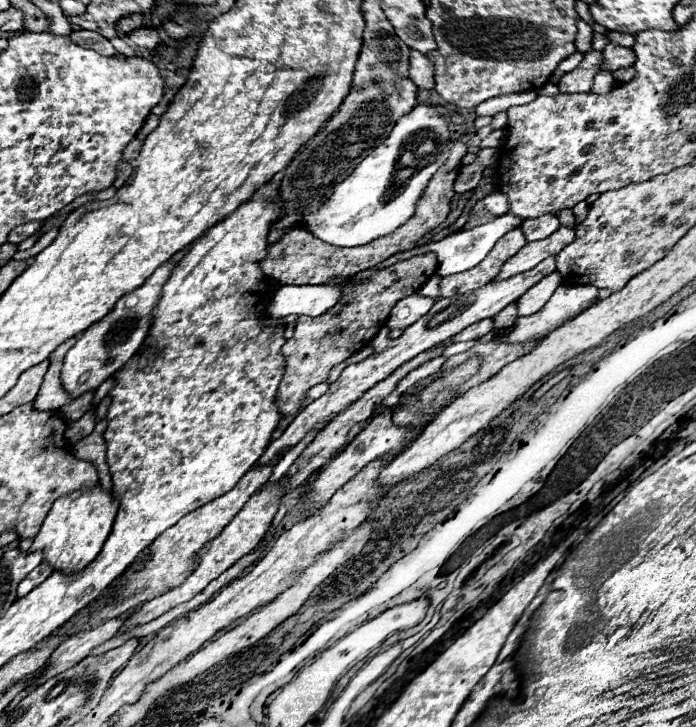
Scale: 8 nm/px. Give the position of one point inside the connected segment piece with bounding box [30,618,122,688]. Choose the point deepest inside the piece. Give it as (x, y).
(76, 648)

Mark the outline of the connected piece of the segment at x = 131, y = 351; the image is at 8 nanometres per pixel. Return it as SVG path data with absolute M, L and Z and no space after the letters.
M172 262L162 264L140 288L122 296L122 300L116 302L114 310L106 314L100 322L92 324L68 350L68 354L64 356L64 366L62 366L62 382L64 382L64 390L68 392L72 400L90 390L96 390L104 380L108 380L116 370L120 370L136 354L136 350L144 342L144 336L150 328L152 308L158 304L160 290L166 284L172 268L174 268Z

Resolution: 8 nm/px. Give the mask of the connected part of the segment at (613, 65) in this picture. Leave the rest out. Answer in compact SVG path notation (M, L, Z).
M608 44L602 54L604 54L604 68L610 72L620 70L620 68L630 68L636 62L634 50L628 50L620 44Z

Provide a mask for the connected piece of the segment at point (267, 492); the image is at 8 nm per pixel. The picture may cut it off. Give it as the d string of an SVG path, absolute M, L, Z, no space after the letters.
M280 484L262 486L262 488L244 504L244 508L236 514L236 518L222 530L222 534L216 536L210 544L206 544L206 548L202 548L202 552L200 552L200 564L198 564L198 568L186 578L186 582L184 582L182 586L178 586L178 588L174 588L174 590L170 590L170 592L166 592L166 594L154 598L154 600L144 602L144 604L138 608L138 612L126 622L126 626L124 626L120 632L130 630L130 628L134 628L136 624L146 624L146 622L150 622L150 620L162 616L164 612L172 610L174 606L192 600L192 598L194 598L198 592L202 592L214 578L218 578L222 572L226 572L236 560L240 560L244 554L252 552L252 550L256 548L256 544L264 538L266 530L270 528L272 518L274 518L276 512L278 512L280 500L282 500Z

